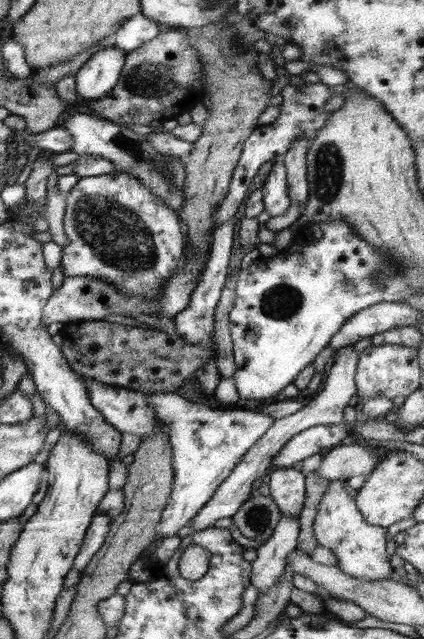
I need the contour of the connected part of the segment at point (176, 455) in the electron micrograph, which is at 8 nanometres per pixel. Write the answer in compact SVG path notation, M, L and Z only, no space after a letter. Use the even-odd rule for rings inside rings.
M150 392L148 395L148 405L154 407L156 417L166 423L166 431L170 446L172 446L172 467L174 470L173 487L168 504L162 511L160 522L156 527L156 536L153 537L152 544L141 554L141 560L146 564L146 568L153 567L153 554L161 545L164 537L178 536L178 531L190 522L208 503L219 486L232 473L243 455L270 429L274 417L258 411L239 409L238 407L219 409L211 402L191 400L182 397L175 392Z

